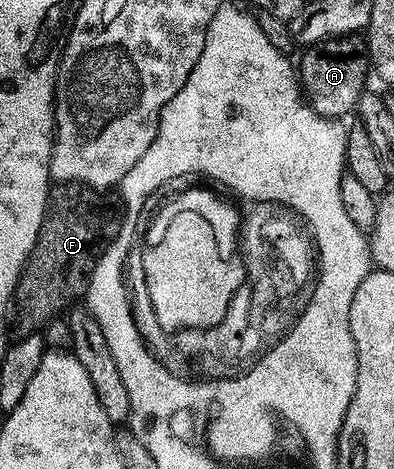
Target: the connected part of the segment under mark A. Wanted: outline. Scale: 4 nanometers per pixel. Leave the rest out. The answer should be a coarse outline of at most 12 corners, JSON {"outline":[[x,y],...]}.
{"outline":[[358,34],[313,43],[297,59],[311,108],[356,110],[369,59]]}

